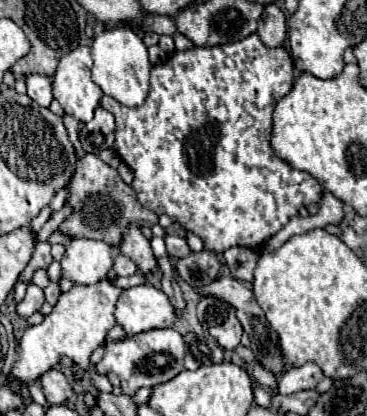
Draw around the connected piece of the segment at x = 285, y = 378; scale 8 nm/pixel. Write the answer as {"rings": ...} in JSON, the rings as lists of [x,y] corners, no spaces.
{"rings":[[[304,363],[300,367],[290,367],[282,375],[282,379],[278,383],[278,391],[280,391],[280,395],[292,395],[302,389],[316,389],[316,385],[322,377],[324,377],[324,373],[320,371],[320,367],[316,367],[316,363]]]}

